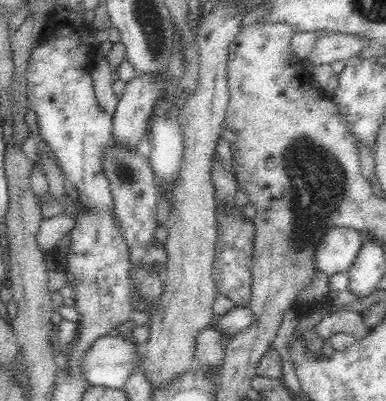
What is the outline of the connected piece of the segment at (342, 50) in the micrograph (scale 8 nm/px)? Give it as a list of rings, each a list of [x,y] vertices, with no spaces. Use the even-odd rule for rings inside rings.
[[[326,32],[317,38],[306,61],[313,65],[332,64],[338,60],[346,61],[353,55],[359,55],[362,48],[370,45],[370,38],[363,34]]]

